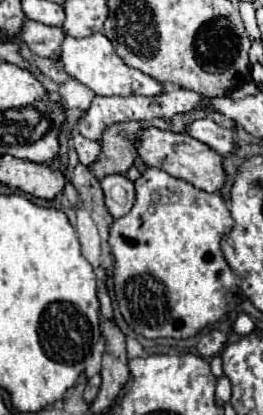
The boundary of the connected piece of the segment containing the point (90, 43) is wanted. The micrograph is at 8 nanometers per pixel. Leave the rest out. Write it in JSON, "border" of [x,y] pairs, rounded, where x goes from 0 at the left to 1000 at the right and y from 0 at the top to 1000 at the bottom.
{"border":[[[354,82],[331,92],[270,92],[247,87],[232,101],[232,135],[224,135],[224,154],[240,159],[240,169],[285,188],[293,198],[323,202],[331,212],[346,212],[361,227],[376,231],[490,231],[490,227],[544,227],[544,231],[597,231],[612,227],[612,207],[589,188],[544,178],[536,169],[513,169],[498,159],[483,159],[430,120],[422,101],[392,87],[392,82]]]}

